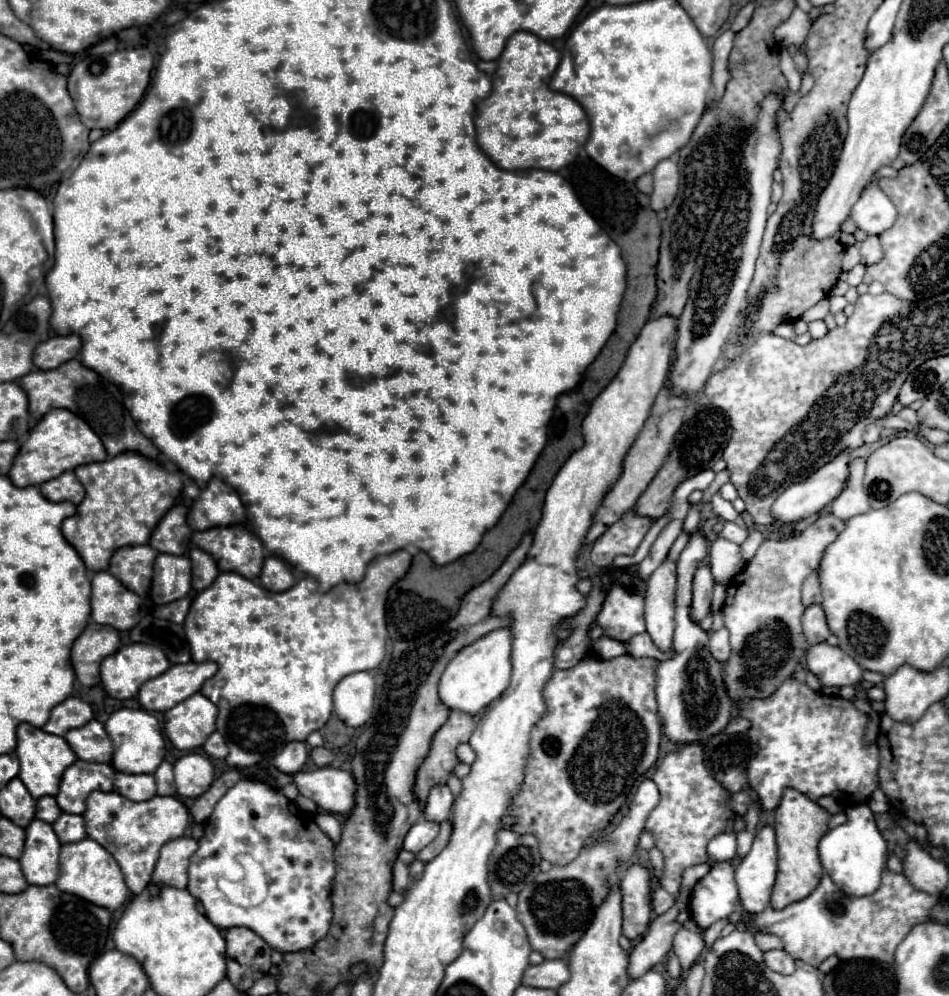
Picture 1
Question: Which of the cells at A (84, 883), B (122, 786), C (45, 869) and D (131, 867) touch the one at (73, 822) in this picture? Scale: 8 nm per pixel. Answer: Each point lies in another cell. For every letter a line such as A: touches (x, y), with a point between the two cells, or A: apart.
A: touches (74, 842)
B: apart
C: touches (55, 834)
D: touches (84, 824)

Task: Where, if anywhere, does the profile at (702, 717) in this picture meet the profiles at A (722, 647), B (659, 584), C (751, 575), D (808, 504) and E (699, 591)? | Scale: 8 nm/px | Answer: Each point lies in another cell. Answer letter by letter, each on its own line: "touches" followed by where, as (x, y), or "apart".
A: touches (709, 651)
B: touches (674, 607)
C: touches (725, 688)
D: apart
E: touches (691, 595)

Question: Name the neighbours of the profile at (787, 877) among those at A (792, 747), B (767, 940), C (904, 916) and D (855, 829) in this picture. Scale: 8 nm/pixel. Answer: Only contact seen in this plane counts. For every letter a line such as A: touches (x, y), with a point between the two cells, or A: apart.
A: touches (795, 790)
B: apart
C: touches (798, 900)
D: touches (818, 851)

